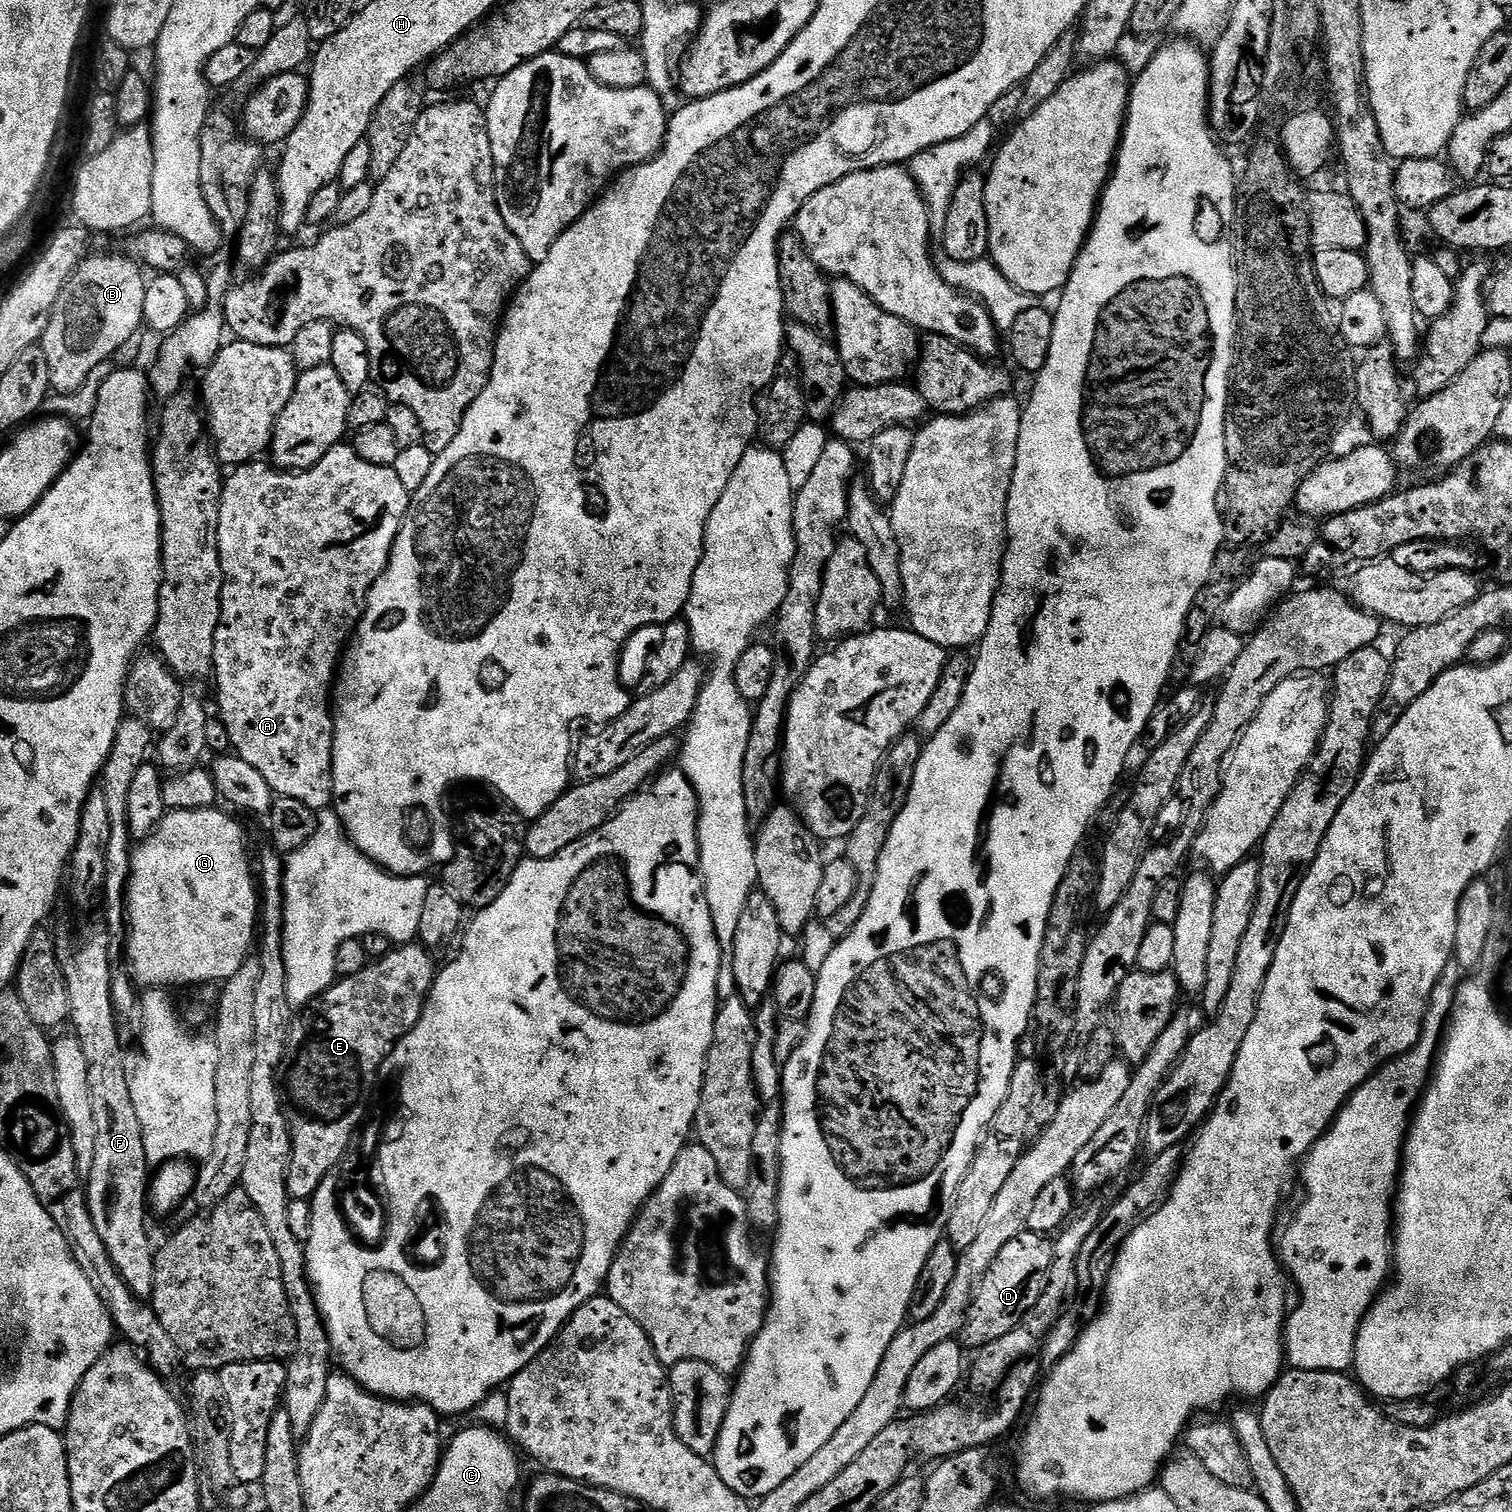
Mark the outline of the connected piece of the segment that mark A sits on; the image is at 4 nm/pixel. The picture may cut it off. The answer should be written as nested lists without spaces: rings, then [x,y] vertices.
[[[341,442],[334,445],[312,468],[302,472],[277,470],[264,462],[249,462],[239,465],[232,477],[223,481],[220,490],[220,517],[218,518],[218,550],[222,566],[222,598],[220,599],[220,621],[214,634],[214,681],[216,680],[216,704],[220,707],[218,719],[230,734],[232,752],[241,760],[250,762],[266,782],[270,782],[276,796],[294,798],[314,810],[333,807],[332,799],[332,717],[330,697],[334,692],[334,681],[338,661],[360,623],[364,604],[368,600],[374,582],[384,573],[392,547],[400,533],[404,516],[408,513],[410,494],[398,479],[395,467],[374,466],[358,458],[351,446]]]

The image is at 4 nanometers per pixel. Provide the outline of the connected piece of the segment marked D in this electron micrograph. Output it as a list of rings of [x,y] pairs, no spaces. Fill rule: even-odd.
[[[1027,1230],[1006,1242],[964,1315],[958,1339],[965,1349],[979,1350],[995,1342],[1002,1334],[1014,1330],[1014,1326],[1034,1310],[1034,1302],[1038,1302],[1042,1290],[1046,1290],[1050,1266],[1054,1262],[1052,1245],[1053,1241],[1047,1235]]]

